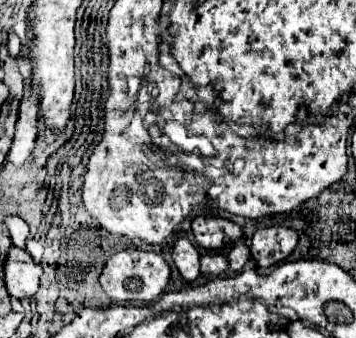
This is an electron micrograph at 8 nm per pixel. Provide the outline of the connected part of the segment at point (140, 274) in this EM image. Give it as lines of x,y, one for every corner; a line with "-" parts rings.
128,248
128,250
114,254
106,262
100,274
100,284
104,292
112,298
112,302
118,302
118,304
156,302
160,294
164,292
168,280
170,280
170,266
166,264
166,260
156,252
146,252
146,250
136,250
136,248

